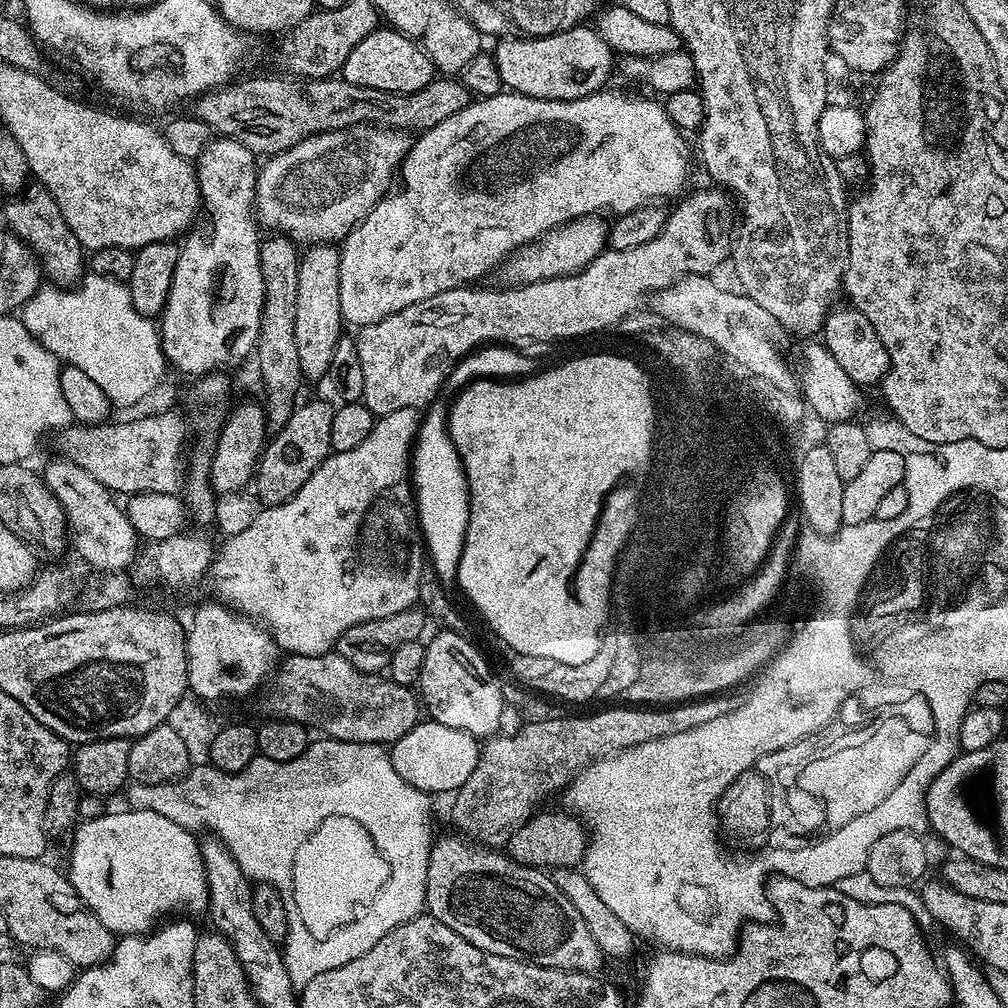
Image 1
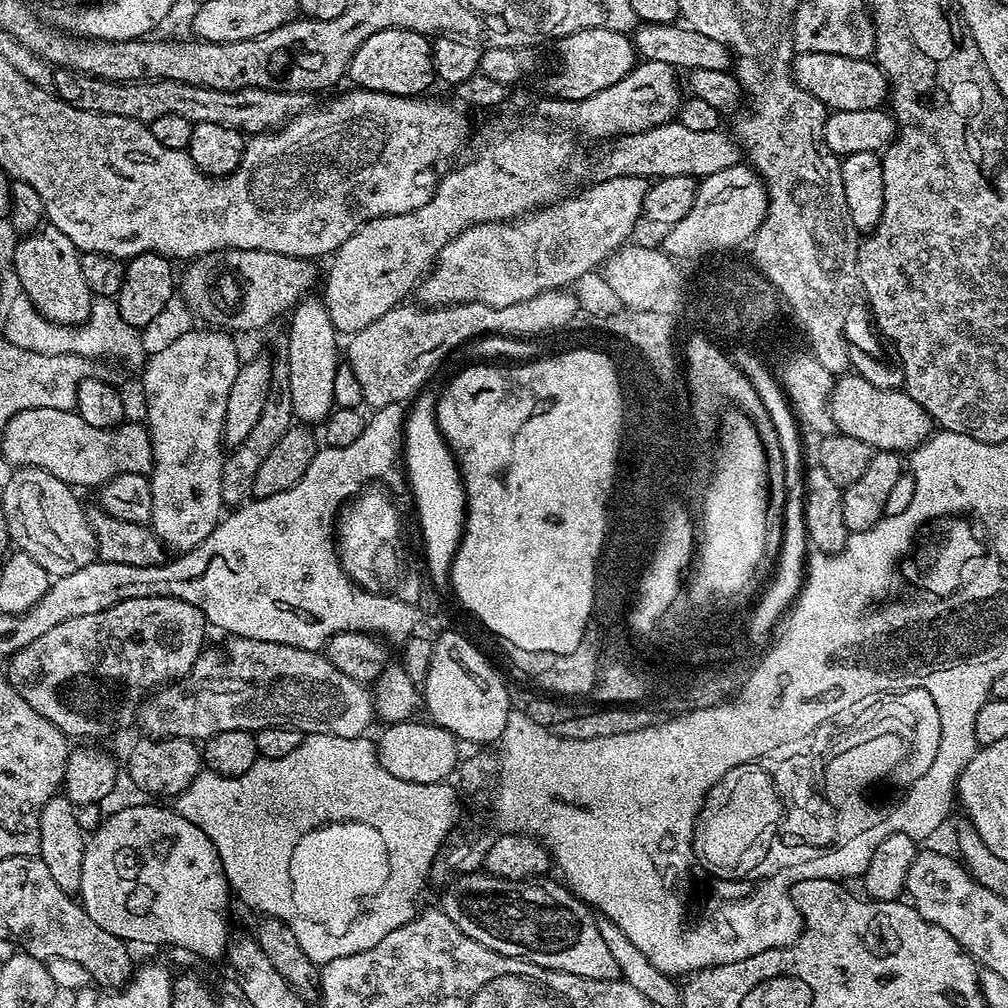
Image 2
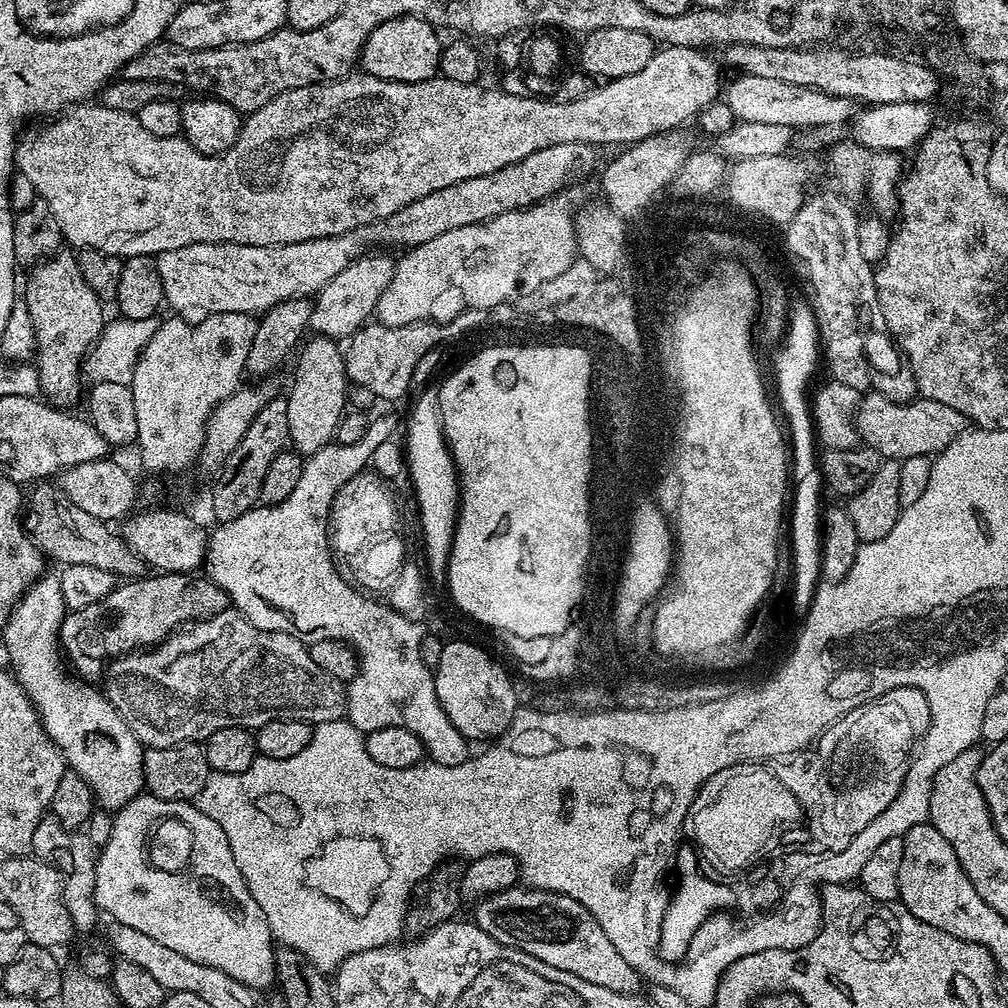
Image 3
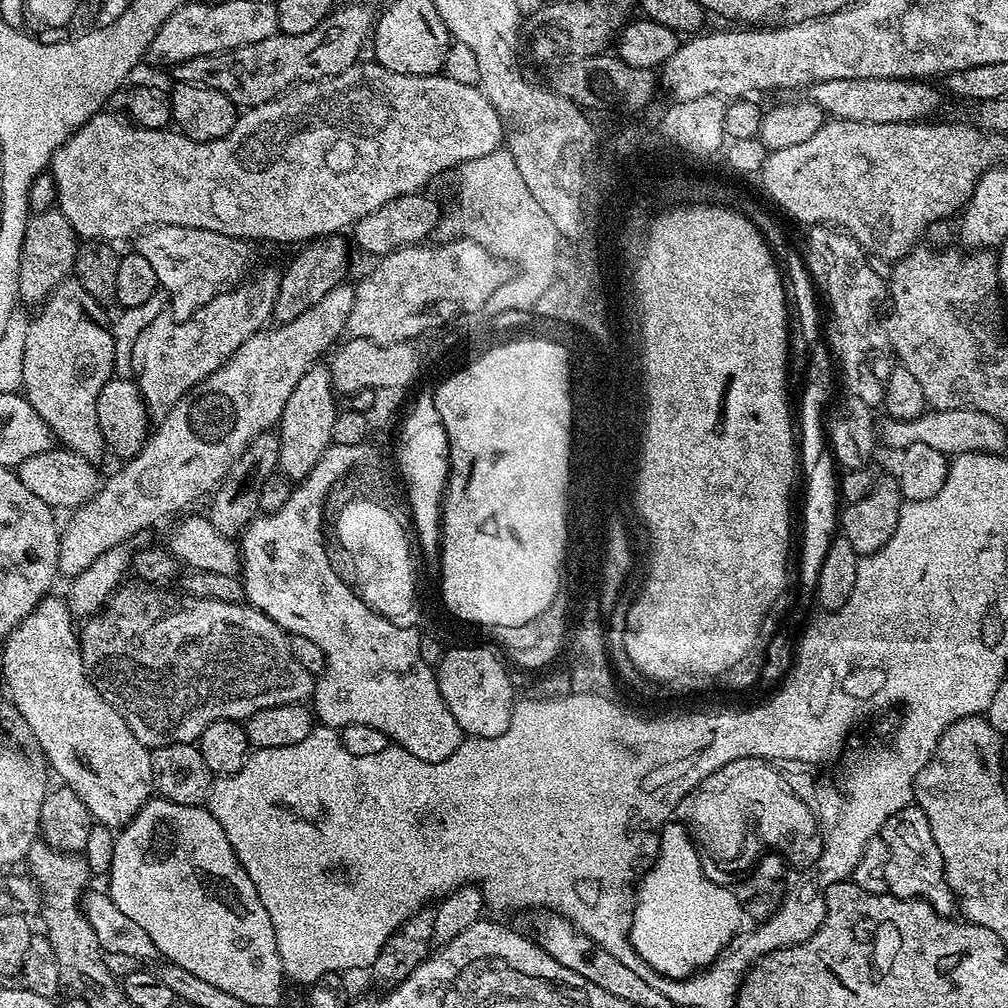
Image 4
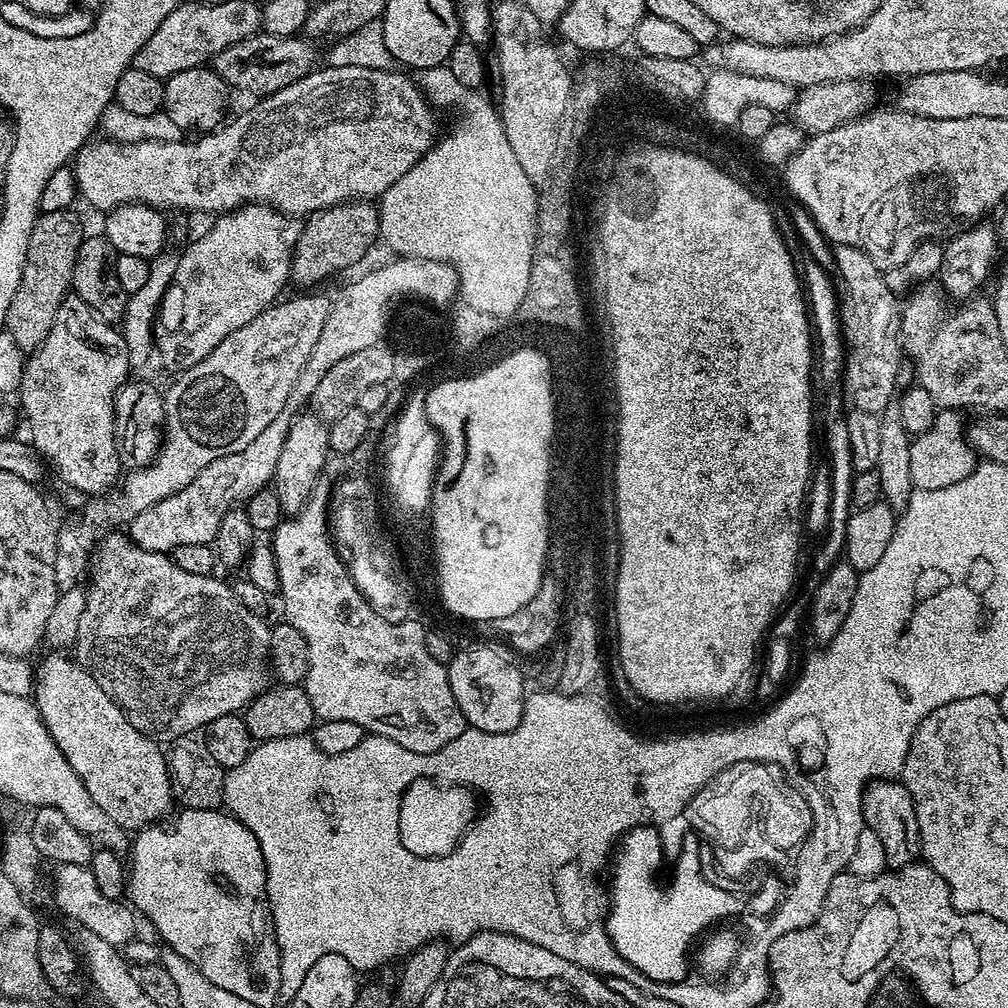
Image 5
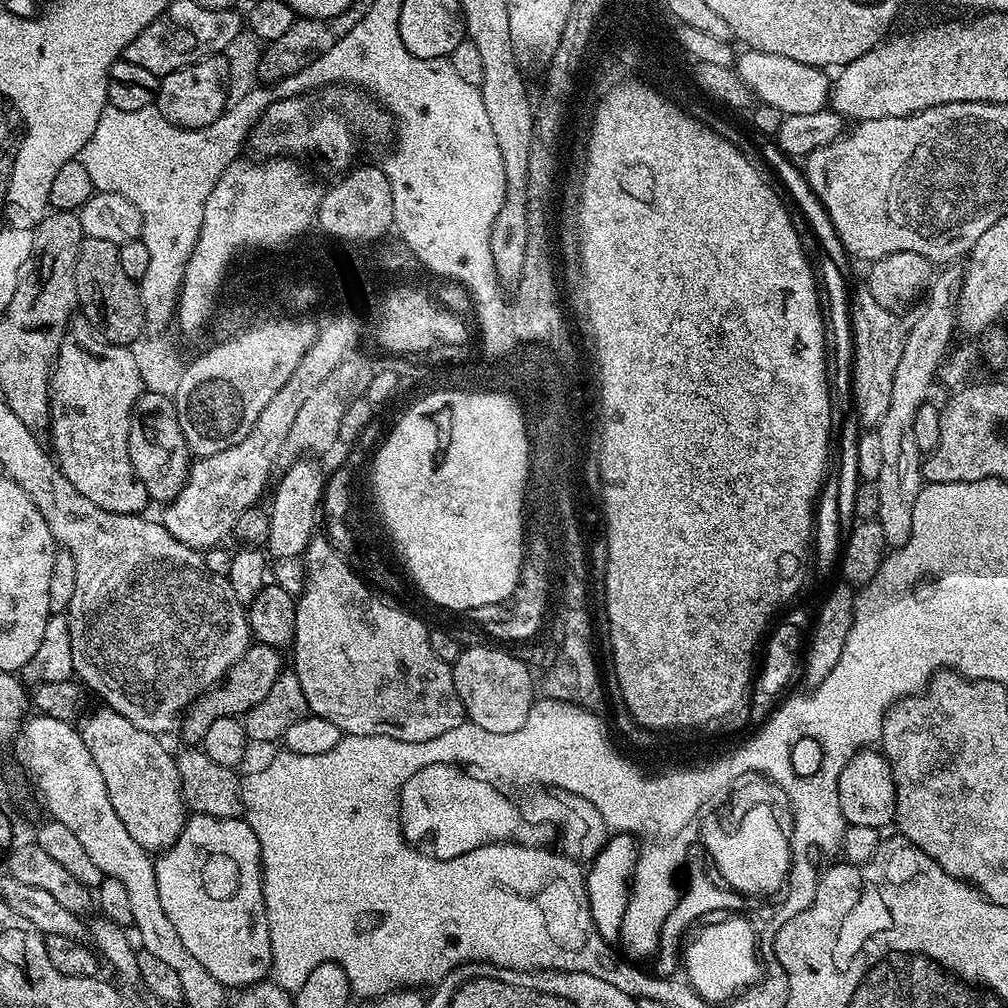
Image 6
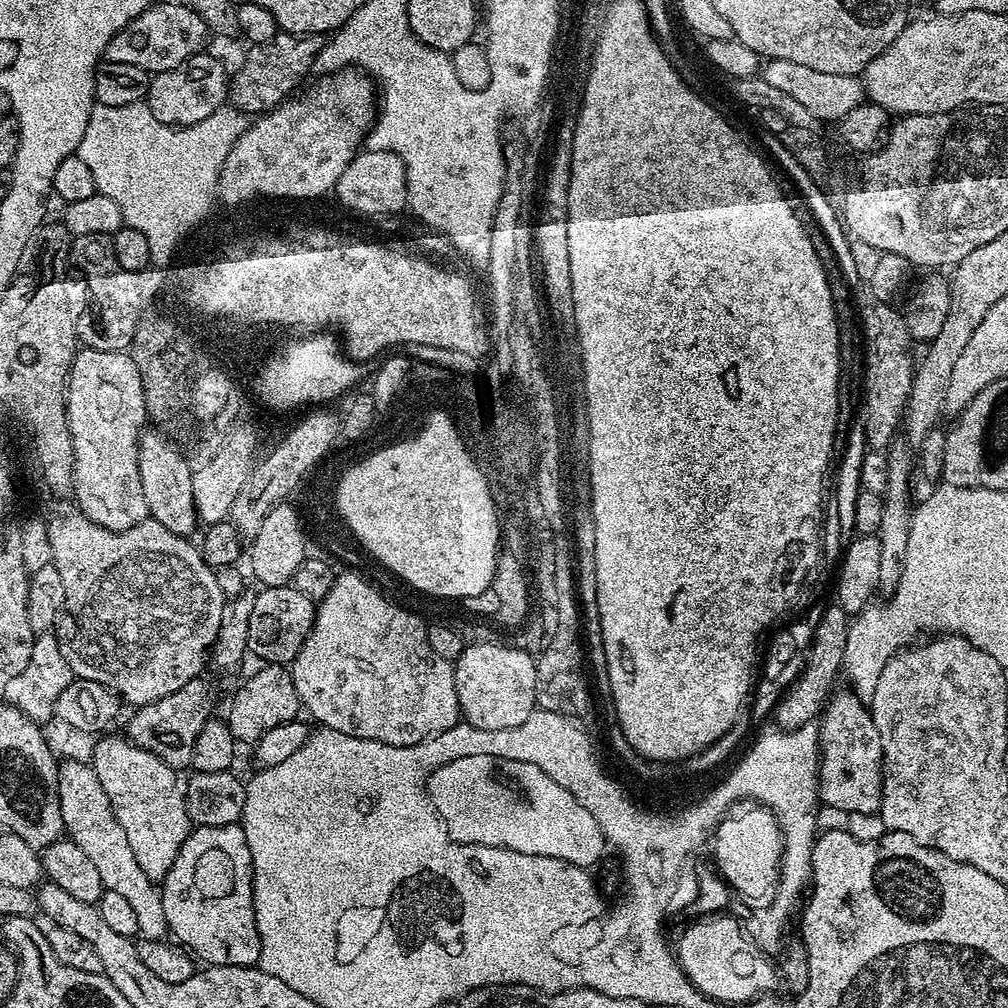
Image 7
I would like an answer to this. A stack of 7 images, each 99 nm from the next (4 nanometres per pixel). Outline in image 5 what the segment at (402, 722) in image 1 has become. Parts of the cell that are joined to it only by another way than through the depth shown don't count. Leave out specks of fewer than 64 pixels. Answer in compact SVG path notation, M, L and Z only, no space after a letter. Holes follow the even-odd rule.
M124 534L105 535L95 549L94 559L90 564L90 583L85 591L85 610L82 612L78 623L74 659L77 664L83 666L92 675L94 682L98 682L98 686L102 686L102 690L106 690L109 698L124 711L126 719L143 736L148 736L151 740L171 742L181 740L184 736L199 733L207 728L210 722L214 722L214 718L243 713L244 709L261 692L265 691L263 664L264 660L266 664L269 659L272 646L272 634L269 625L267 623L264 625L257 613L246 610L246 606L240 604L235 591L229 585L227 588L222 581L216 579L215 575L190 574L173 562L171 555L142 550Z

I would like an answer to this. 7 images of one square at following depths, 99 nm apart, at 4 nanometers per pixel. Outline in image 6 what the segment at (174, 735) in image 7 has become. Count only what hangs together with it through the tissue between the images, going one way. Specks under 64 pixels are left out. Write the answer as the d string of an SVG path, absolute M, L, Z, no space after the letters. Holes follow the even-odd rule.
M256 642L248 647L242 654L242 658L238 658L234 666L230 666L223 680L216 687L209 688L183 713L178 728L179 731L184 731L184 736L188 739L187 743L192 746L199 745L203 741L206 729L214 723L214 718L227 716L240 718L254 706L258 706L258 702L266 698L270 686L274 686L274 682L280 677L282 671L280 655L277 649L271 648L268 644Z

